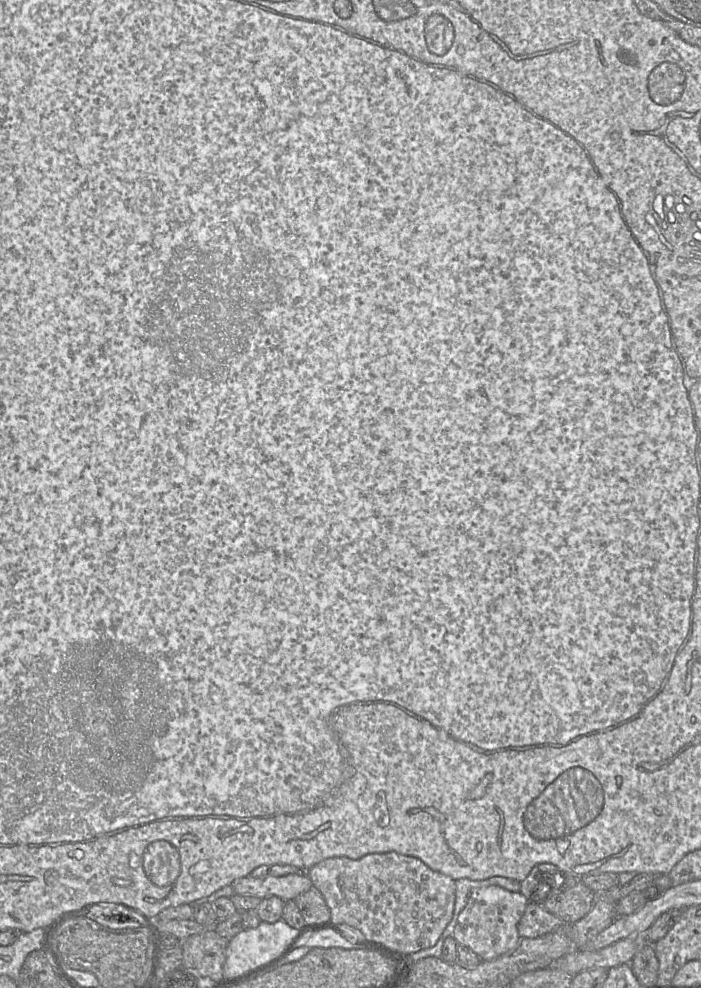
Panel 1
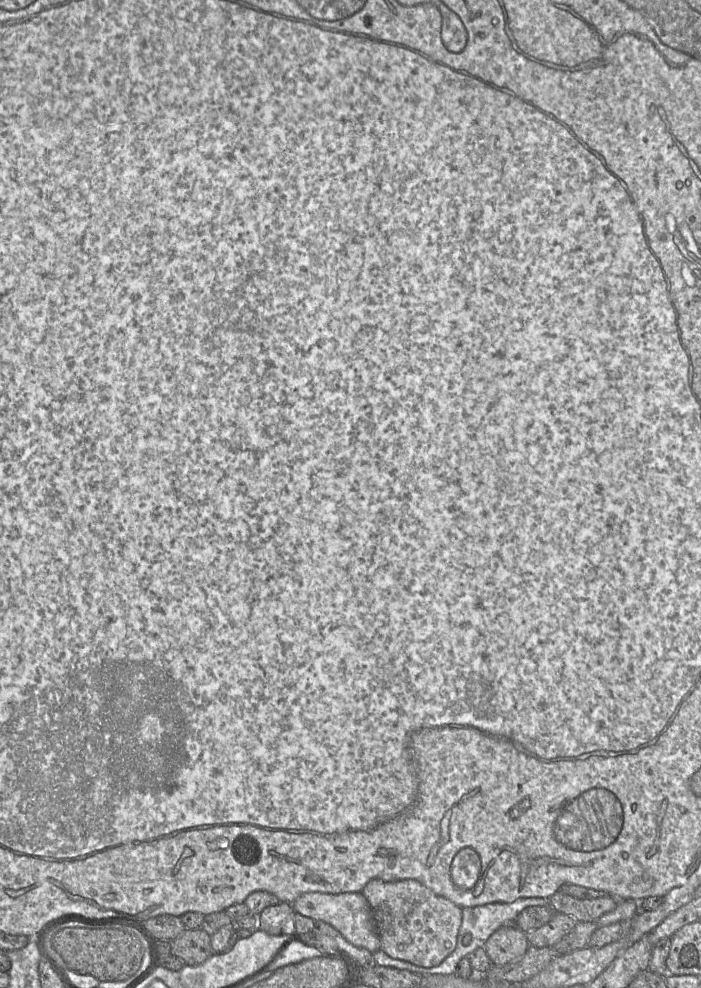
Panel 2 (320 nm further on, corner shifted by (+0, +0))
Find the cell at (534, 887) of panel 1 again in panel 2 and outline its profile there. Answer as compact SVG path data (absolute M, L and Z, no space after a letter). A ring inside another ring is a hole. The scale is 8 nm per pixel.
M557 891L548 898L548 904L557 913L568 915L576 922L596 922L603 914L613 911L617 902L610 895L579 899L562 891Z

